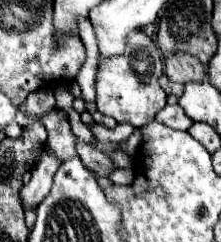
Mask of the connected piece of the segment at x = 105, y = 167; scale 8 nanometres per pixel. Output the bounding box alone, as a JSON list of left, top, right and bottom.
[76,138,116,178]

